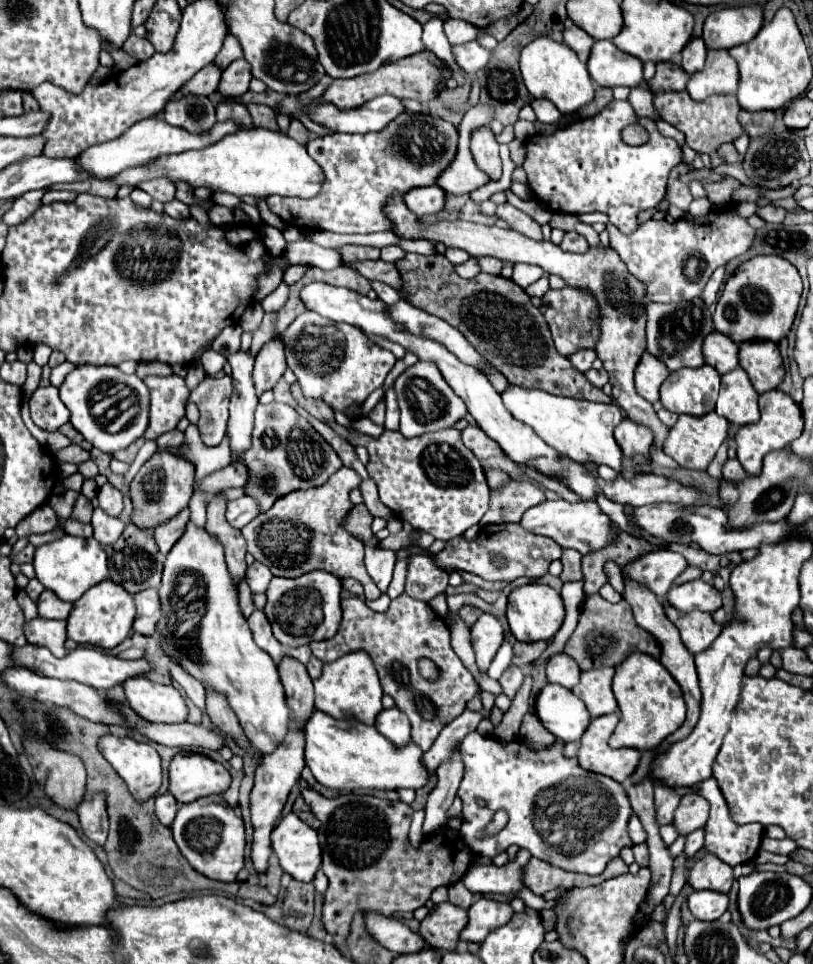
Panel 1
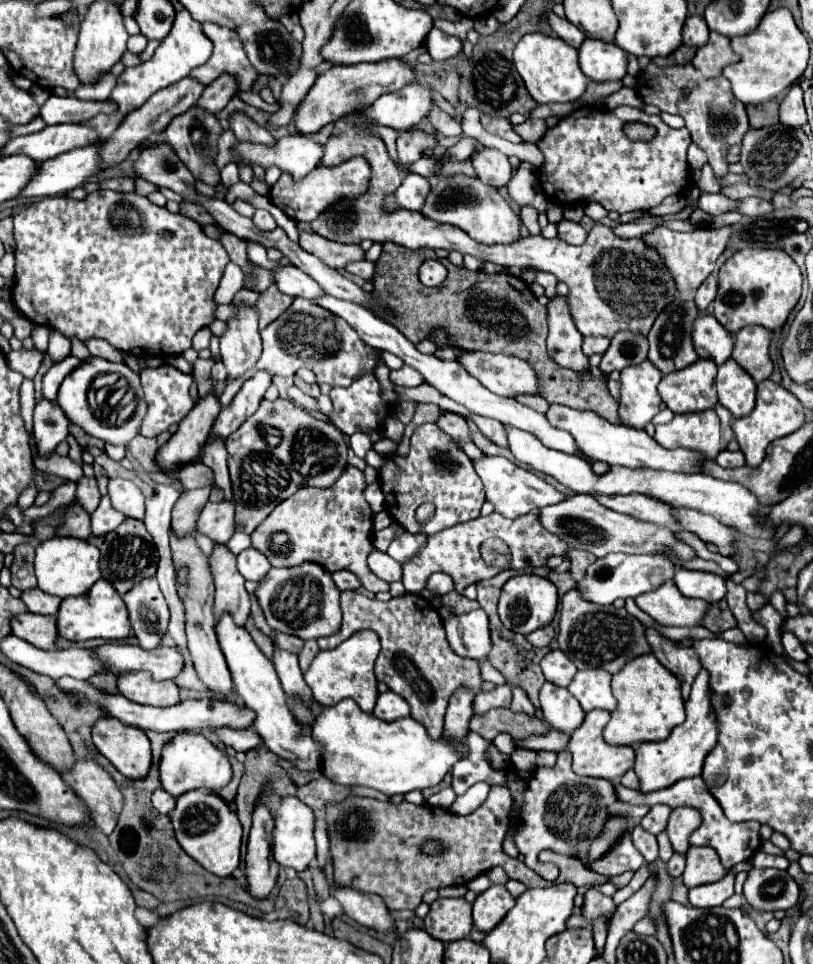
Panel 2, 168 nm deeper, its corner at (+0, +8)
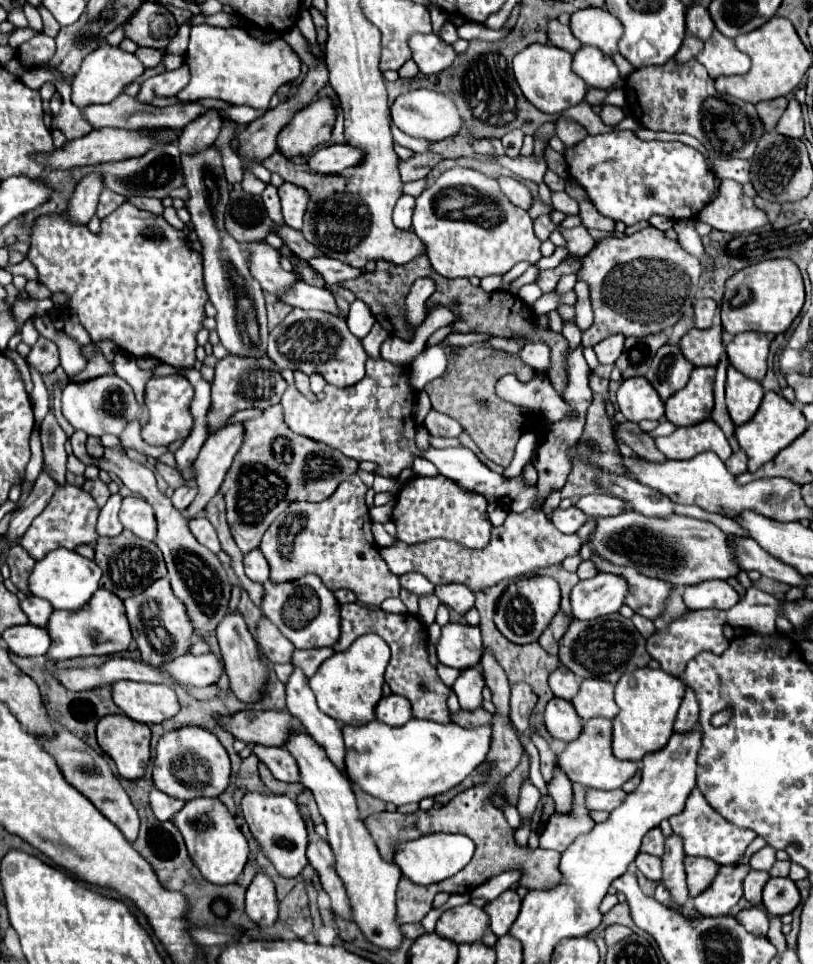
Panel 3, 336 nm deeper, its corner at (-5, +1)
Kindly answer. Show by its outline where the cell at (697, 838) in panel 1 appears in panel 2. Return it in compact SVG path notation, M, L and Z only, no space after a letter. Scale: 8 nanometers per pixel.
M673 853L667 867L669 867L669 875L679 877L683 873L683 869L685 869L685 853Z

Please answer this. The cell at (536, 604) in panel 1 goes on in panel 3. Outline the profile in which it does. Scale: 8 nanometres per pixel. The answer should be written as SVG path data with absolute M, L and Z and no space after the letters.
M532 576L532 578L522 578L504 590L496 604L496 614L494 614L494 624L514 644L530 644L538 640L550 618L558 612L560 608L560 588L558 582L550 576Z

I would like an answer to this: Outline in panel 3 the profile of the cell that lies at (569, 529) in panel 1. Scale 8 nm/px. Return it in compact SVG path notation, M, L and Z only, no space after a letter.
M628 510L620 516L598 518L590 546L598 556L618 566L632 566L648 578L658 578L674 586L694 586L706 580L736 578L740 566L732 554L732 536L724 534L716 524L690 518L666 516L650 518Z

